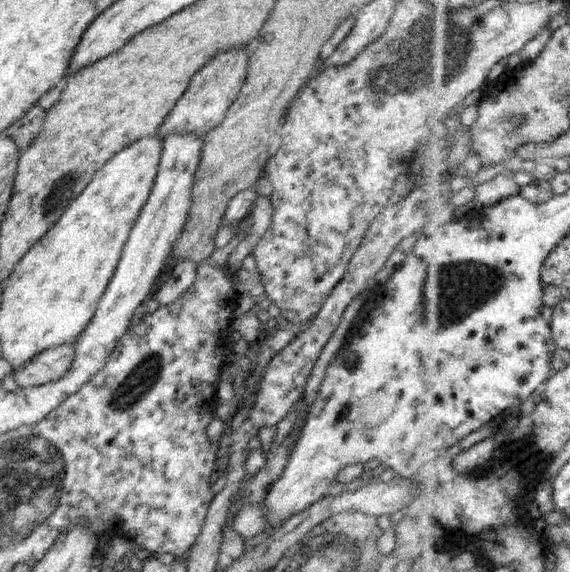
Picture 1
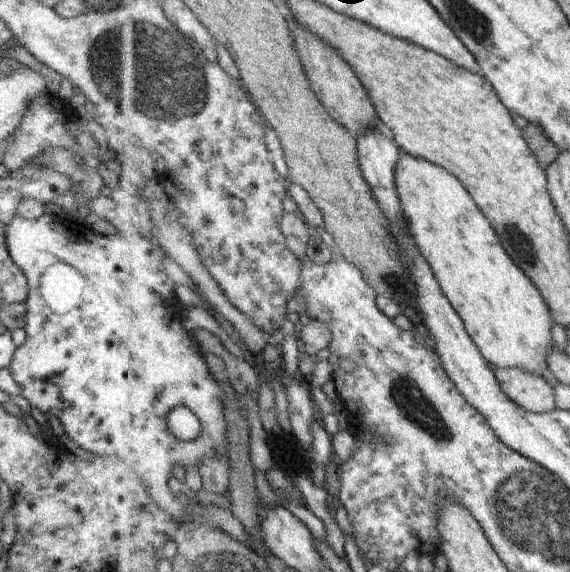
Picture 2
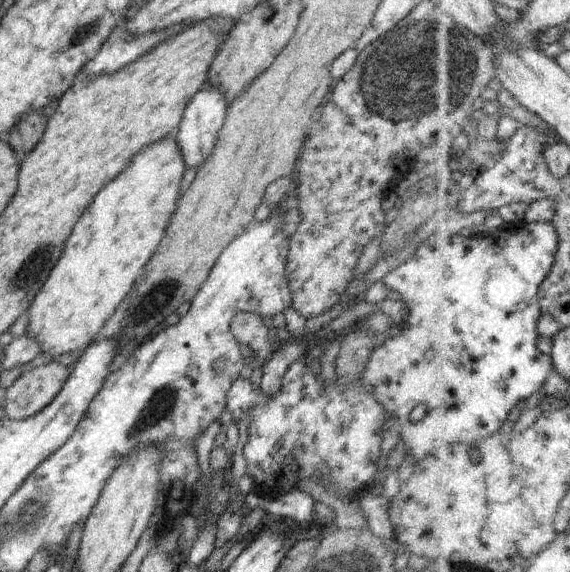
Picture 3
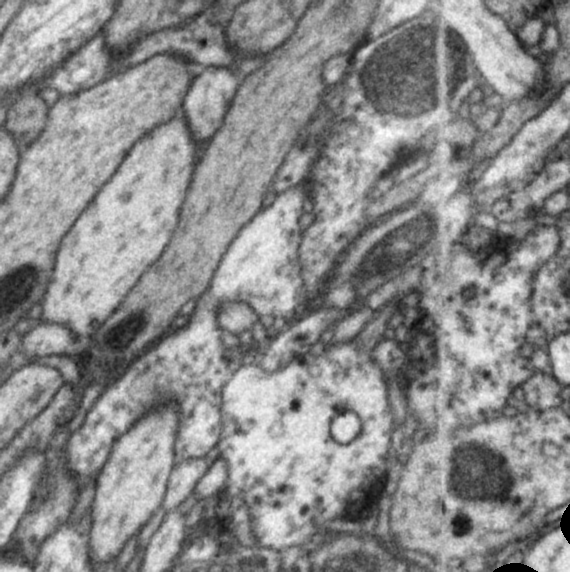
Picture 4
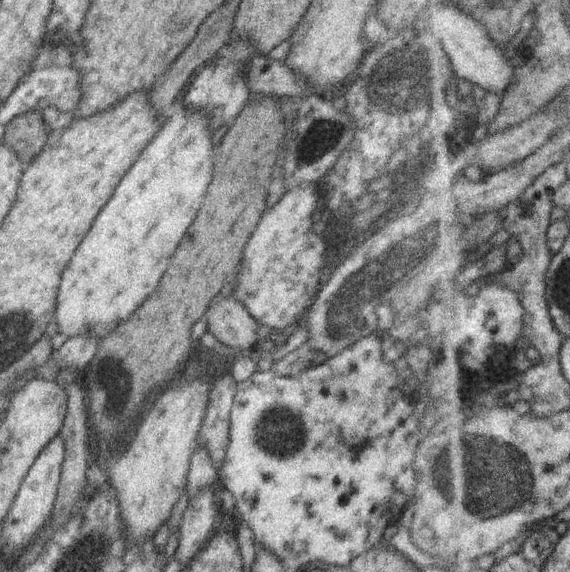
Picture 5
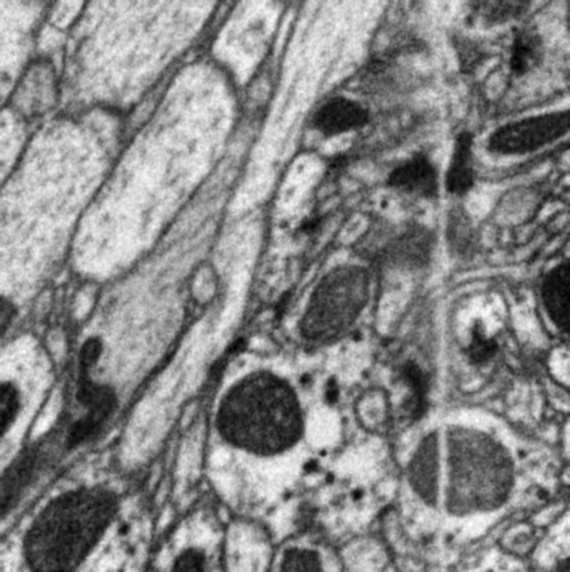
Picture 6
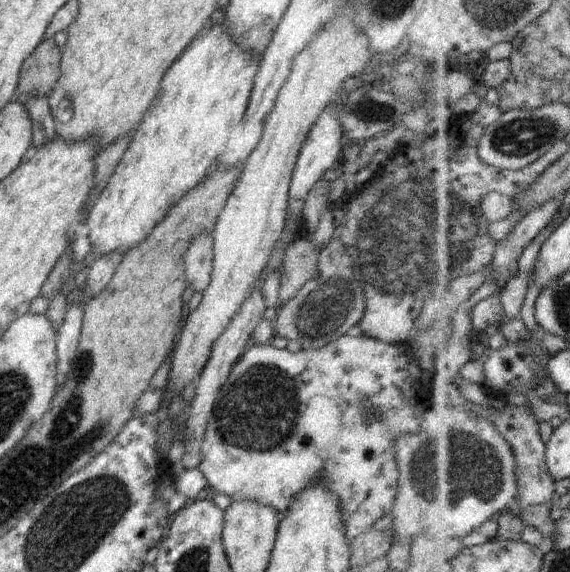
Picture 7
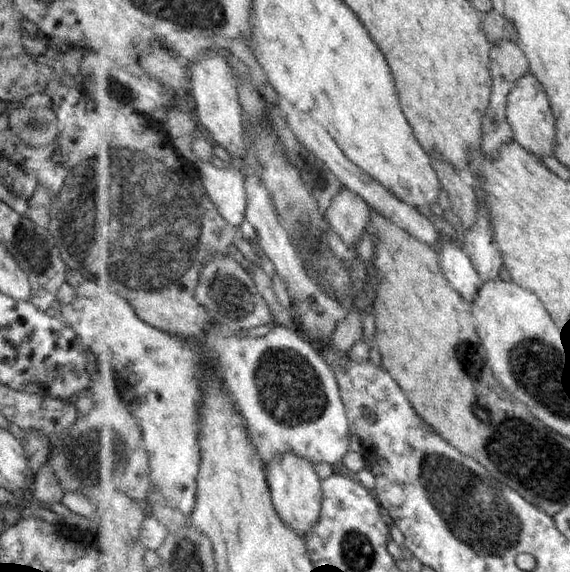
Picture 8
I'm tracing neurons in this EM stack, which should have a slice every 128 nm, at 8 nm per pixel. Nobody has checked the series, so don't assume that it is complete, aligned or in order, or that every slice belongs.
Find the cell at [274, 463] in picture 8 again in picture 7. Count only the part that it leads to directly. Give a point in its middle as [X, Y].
[250, 530]

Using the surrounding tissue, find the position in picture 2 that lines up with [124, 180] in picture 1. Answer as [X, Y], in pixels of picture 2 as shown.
[439, 205]

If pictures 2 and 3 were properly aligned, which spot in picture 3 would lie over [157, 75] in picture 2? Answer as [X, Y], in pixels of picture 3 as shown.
[412, 75]

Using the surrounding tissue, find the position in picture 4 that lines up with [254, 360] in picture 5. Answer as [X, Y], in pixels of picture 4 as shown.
[245, 344]

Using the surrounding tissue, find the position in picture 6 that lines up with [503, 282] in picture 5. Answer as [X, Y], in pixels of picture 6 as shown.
[498, 279]

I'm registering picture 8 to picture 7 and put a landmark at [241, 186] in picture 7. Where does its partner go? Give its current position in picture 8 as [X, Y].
[302, 167]

